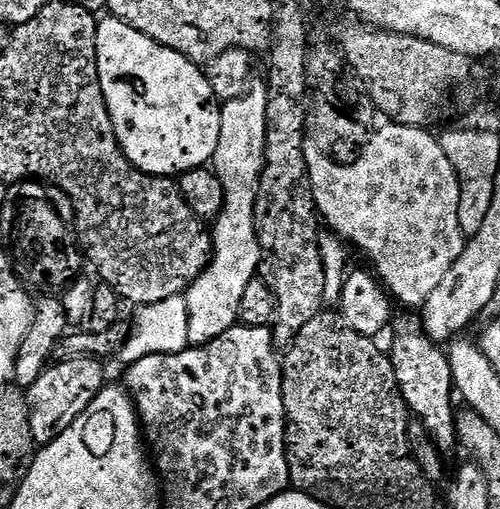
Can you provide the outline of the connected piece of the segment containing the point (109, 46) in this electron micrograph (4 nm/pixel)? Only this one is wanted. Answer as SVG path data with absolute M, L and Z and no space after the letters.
M117 17L105 18L96 27L96 74L112 121L112 132L125 159L140 172L165 179L176 179L192 169L205 168L215 158L220 134L220 109L212 96L207 72L197 62L159 45Z

